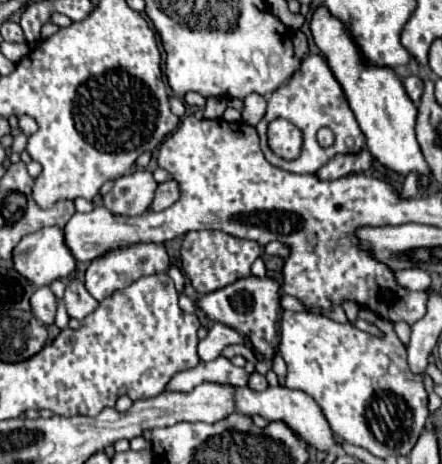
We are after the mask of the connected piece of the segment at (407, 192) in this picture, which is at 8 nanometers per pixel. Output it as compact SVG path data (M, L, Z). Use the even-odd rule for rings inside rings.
M411 172L407 178L405 178L405 184L403 184L403 192L401 196L417 196L419 194L419 176L417 172Z

